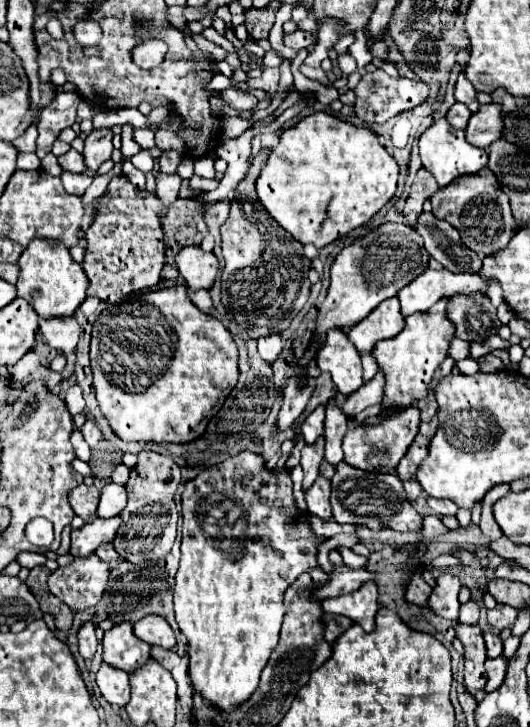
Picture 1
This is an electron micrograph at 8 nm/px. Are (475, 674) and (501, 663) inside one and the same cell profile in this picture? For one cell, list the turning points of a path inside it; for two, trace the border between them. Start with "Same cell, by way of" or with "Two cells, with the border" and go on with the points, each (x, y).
Two cells, with the border (482, 693), (488, 681), (488, 675), (485, 669), (485, 663), (488, 659)

